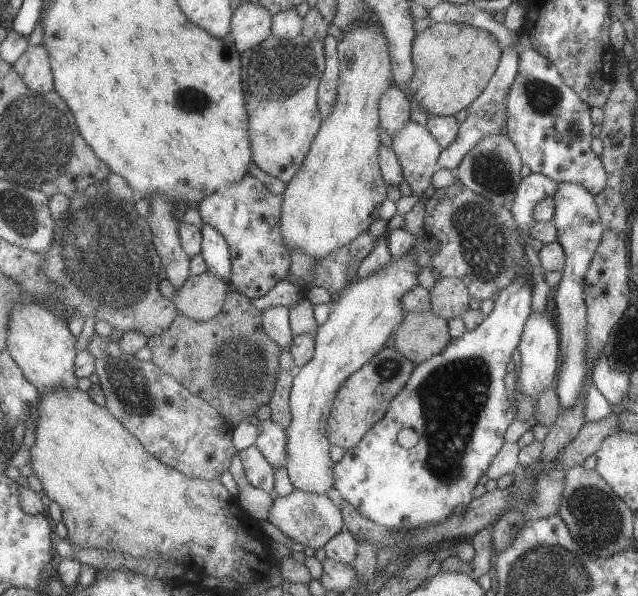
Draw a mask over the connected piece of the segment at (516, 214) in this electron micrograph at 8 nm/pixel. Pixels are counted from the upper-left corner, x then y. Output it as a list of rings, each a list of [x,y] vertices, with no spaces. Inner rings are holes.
[[[530,173],[521,178],[516,186],[516,191],[508,208],[520,232],[522,247],[528,243],[529,225],[534,221],[532,217],[533,207],[543,197],[552,196],[556,189],[556,182],[545,175]]]

